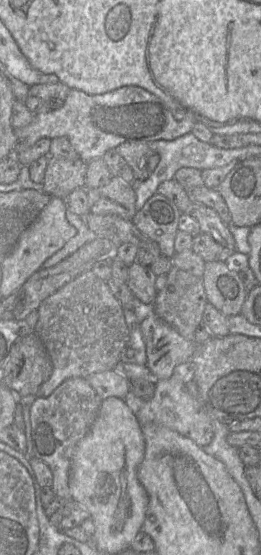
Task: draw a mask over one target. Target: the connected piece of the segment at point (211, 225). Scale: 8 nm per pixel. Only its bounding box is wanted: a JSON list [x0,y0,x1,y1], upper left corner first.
[186,202,236,251]

